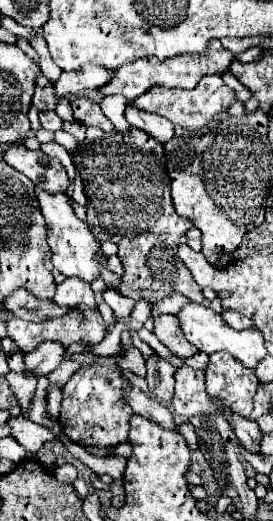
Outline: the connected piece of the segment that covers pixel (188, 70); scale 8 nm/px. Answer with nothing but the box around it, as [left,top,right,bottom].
[98,40,234,102]

